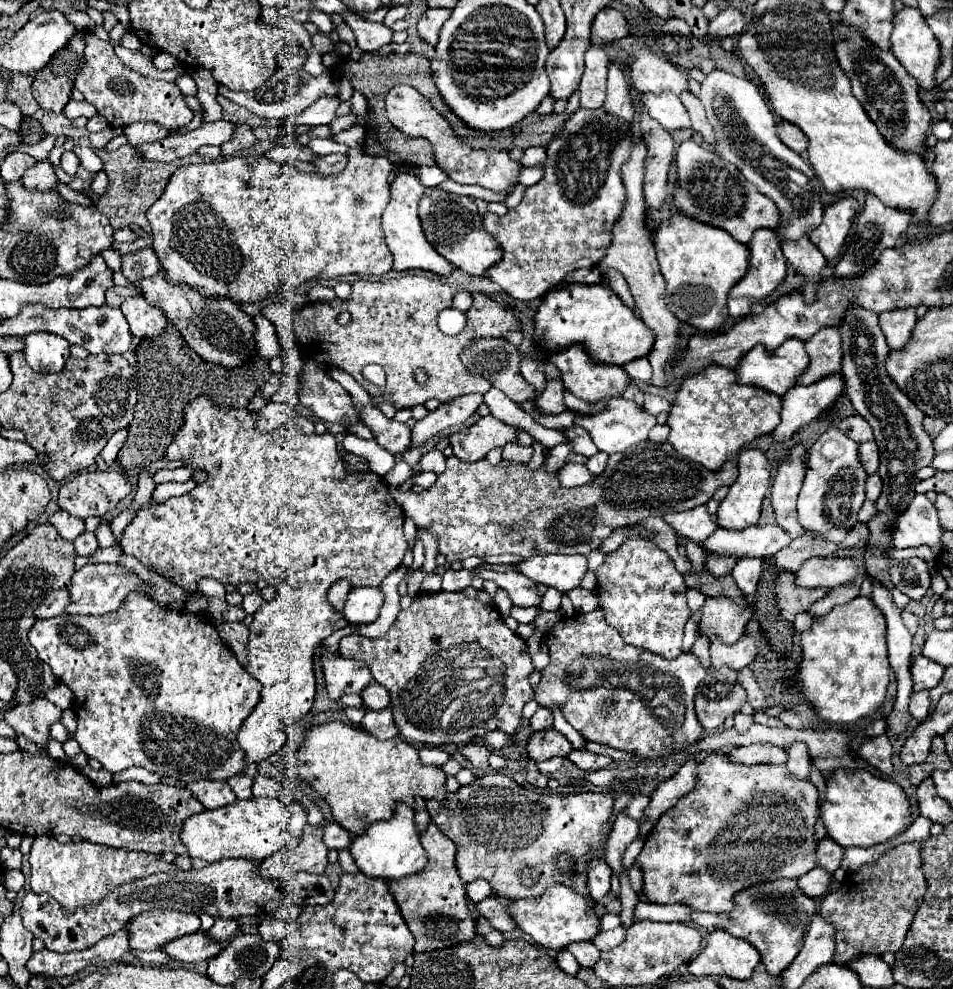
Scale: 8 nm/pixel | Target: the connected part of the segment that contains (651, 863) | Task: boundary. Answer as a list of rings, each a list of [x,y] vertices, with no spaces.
[[[711,754],[703,762],[699,762],[699,778],[695,788],[683,796],[673,808],[663,814],[649,836],[645,838],[645,846],[641,854],[635,860],[635,866],[643,874],[643,894],[647,896],[649,902],[655,904],[687,904],[693,910],[703,910],[703,912],[729,912],[733,910],[733,896],[749,888],[757,882],[767,882],[767,880],[777,880],[777,878],[799,878],[813,870],[817,866],[813,848],[817,848],[819,838],[815,836],[815,820],[817,820],[817,806],[819,806],[819,792],[809,780],[801,780],[795,774],[791,774],[785,766],[767,766],[767,764],[755,764],[755,766],[745,766],[745,764],[733,764],[725,754]]]

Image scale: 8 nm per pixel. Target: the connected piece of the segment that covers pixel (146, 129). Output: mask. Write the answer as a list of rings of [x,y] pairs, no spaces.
[[[137,122],[137,124],[129,124],[125,128],[125,136],[129,138],[131,146],[143,144],[143,142],[155,142],[169,134],[171,134],[171,130],[165,130],[163,126],[157,126],[155,122]]]

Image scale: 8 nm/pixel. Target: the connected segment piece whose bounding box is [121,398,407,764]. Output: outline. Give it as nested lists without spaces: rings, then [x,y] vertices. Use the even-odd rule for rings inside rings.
[[[199,398],[195,402],[189,402],[187,408],[185,408],[185,422],[175,438],[175,442],[167,448],[165,456],[167,458],[187,458],[191,460],[191,464],[199,464],[207,470],[207,480],[203,484],[199,484],[195,490],[179,496],[179,498],[169,498],[153,508],[147,508],[147,510],[141,510],[131,522],[129,526],[125,528],[123,532],[123,540],[121,540],[121,548],[125,554],[131,554],[135,558],[141,560],[143,566],[149,566],[153,568],[155,572],[159,572],[161,576],[165,576],[167,580],[171,580],[175,586],[181,586],[185,592],[191,592],[195,594],[197,592],[197,582],[201,578],[213,578],[213,580],[219,580],[223,586],[227,584],[233,584],[233,586],[239,586],[239,584],[255,584],[259,580],[265,580],[267,584],[275,586],[275,598],[267,604],[263,604],[249,628],[249,642],[247,642],[247,666],[245,670],[257,678],[263,686],[261,690],[261,700],[259,704],[253,708],[251,716],[243,722],[241,730],[237,732],[237,740],[239,740],[239,746],[241,750],[245,752],[245,760],[247,762],[253,762],[253,764],[259,764],[261,760],[273,756],[287,740],[287,726],[285,722],[287,720],[297,720],[301,718],[303,714],[307,714],[313,706],[313,696],[315,696],[315,674],[313,674],[313,652],[317,648],[317,644],[321,640],[325,640],[327,636],[331,636],[335,630],[341,630],[347,626],[343,614],[331,610],[331,604],[327,602],[327,592],[329,588],[337,582],[337,580],[349,580],[351,588],[357,588],[357,586],[379,586],[383,582],[383,578],[401,566],[403,562],[403,554],[407,550],[407,542],[405,542],[405,536],[403,536],[403,522],[405,522],[405,514],[401,510],[401,506],[397,506],[397,502],[393,500],[393,496],[387,492],[387,484],[383,482],[383,478],[379,478],[377,474],[369,472],[369,474],[349,474],[347,468],[343,466],[343,460],[337,452],[337,440],[333,434],[325,432],[321,436],[315,434],[313,430],[313,422],[307,420],[307,418],[291,418],[289,422],[281,424],[277,430],[273,432],[257,432],[253,430],[255,426],[255,418],[257,414],[255,412],[247,412],[243,408],[233,408],[233,410],[221,410],[217,408],[209,398]]]

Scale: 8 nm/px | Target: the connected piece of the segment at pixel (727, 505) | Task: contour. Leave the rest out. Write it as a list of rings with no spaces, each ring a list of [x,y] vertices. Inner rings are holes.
[[[741,450],[737,456],[737,468],[739,468],[739,476],[735,480],[735,484],[729,488],[729,494],[725,496],[725,500],[721,502],[719,510],[717,510],[717,524],[721,528],[731,528],[731,530],[745,530],[749,526],[755,526],[761,514],[761,502],[767,494],[769,488],[769,478],[771,478],[771,464],[767,460],[767,456],[761,450]]]

